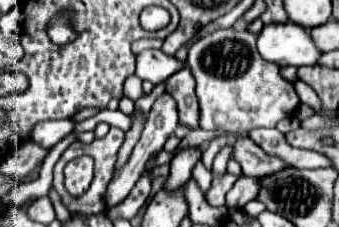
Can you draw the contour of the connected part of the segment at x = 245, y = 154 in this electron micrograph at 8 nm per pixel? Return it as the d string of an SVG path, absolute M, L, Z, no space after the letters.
M235 136L231 146L233 146L231 160L237 160L241 164L245 176L263 178L267 174L273 174L275 170L285 168L283 160L267 156L249 136Z

